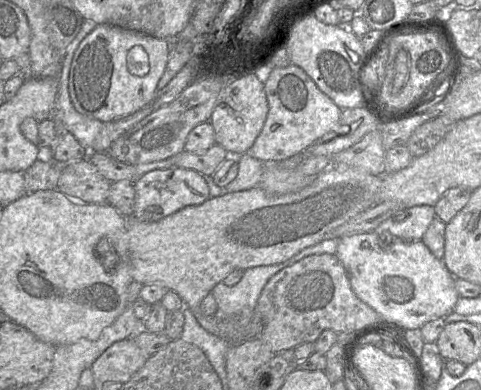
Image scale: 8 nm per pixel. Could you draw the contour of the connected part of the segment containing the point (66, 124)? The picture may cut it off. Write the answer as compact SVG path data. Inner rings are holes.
M84 19L81 28L72 42L66 47L62 70L58 77L59 90L56 102L57 119L63 131L70 132L86 149L91 149L96 136L103 128L103 122L80 114L74 107L68 90L69 72L73 55L80 42L98 24L92 19Z

